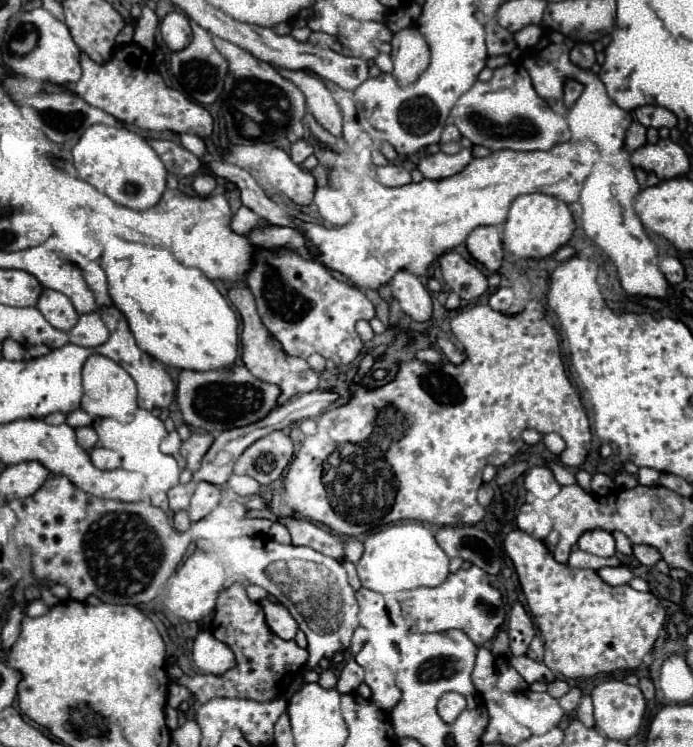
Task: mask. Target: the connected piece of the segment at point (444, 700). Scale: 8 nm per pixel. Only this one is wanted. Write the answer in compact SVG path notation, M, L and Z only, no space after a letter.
M446 692L438 700L438 714L446 724L452 724L458 718L458 712L466 708L466 700L462 694L456 692Z

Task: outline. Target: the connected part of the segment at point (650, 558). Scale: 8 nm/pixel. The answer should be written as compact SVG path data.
M636 544L632 550L634 550L634 556L638 558L638 562L646 564L646 566L654 566L662 558L660 552L656 548L652 548L652 546L640 546L640 544Z

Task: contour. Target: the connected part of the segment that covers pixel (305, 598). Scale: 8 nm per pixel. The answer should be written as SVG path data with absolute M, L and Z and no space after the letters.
M246 536L232 538L232 542L230 540L226 542L226 558L224 560L232 568L232 574L240 582L258 584L268 594L276 596L284 608L288 608L288 612L298 622L298 628L308 638L308 652L310 652L310 658L306 664L308 668L318 666L318 662L322 658L332 658L338 650L346 650L350 646L352 634L358 628L358 600L356 600L356 592L348 584L346 570L340 562L336 562L334 558L324 556L322 552L316 552L312 548L292 546L292 542L288 546L282 546L270 538L246 538Z

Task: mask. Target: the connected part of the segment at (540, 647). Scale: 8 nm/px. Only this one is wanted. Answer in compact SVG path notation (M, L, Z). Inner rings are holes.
M534 638L534 640L532 640L532 644L530 644L530 648L528 648L526 656L528 656L528 658L532 658L532 660L542 662L542 656L544 656L544 644L542 644L542 640L540 640L540 638Z

